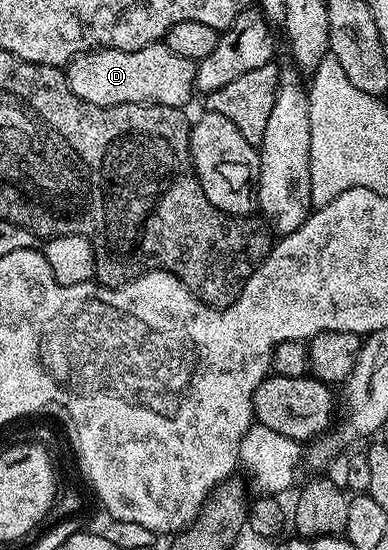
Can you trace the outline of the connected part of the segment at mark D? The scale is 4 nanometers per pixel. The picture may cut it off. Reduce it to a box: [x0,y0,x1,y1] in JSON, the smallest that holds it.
[66,42,197,108]

